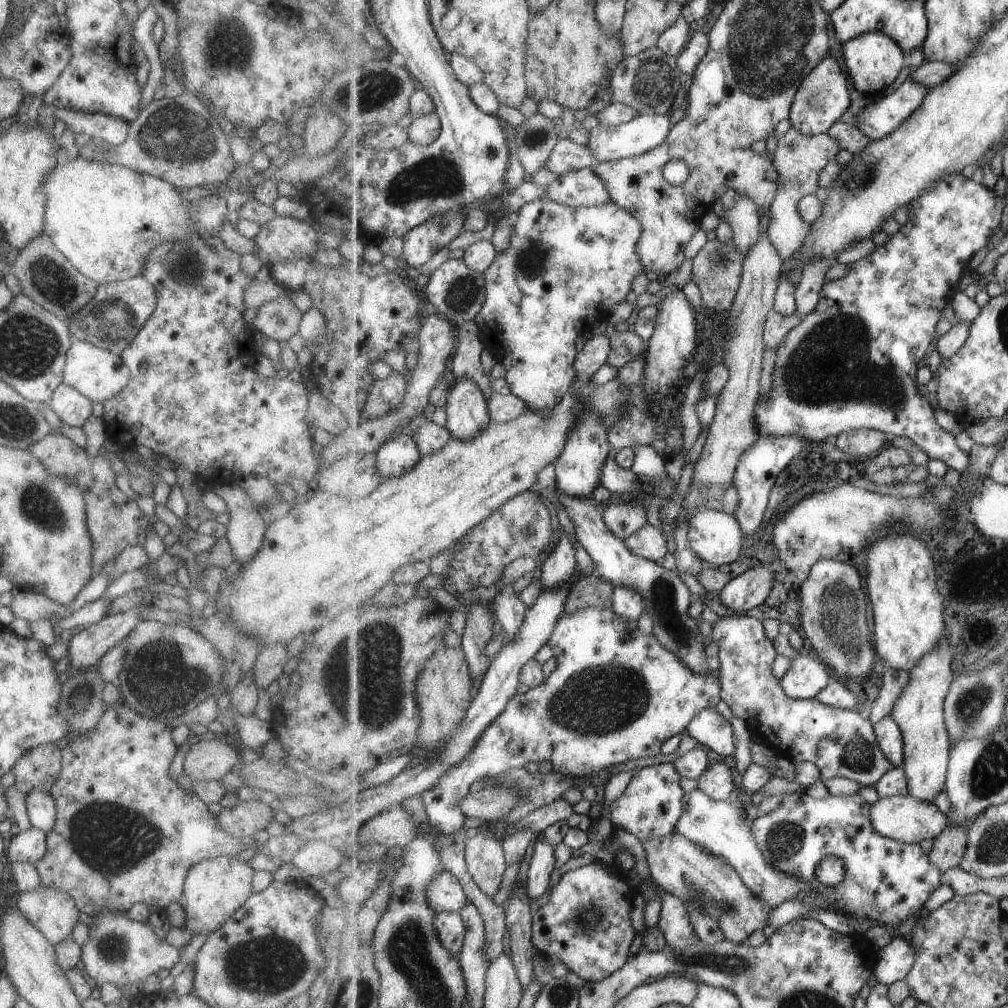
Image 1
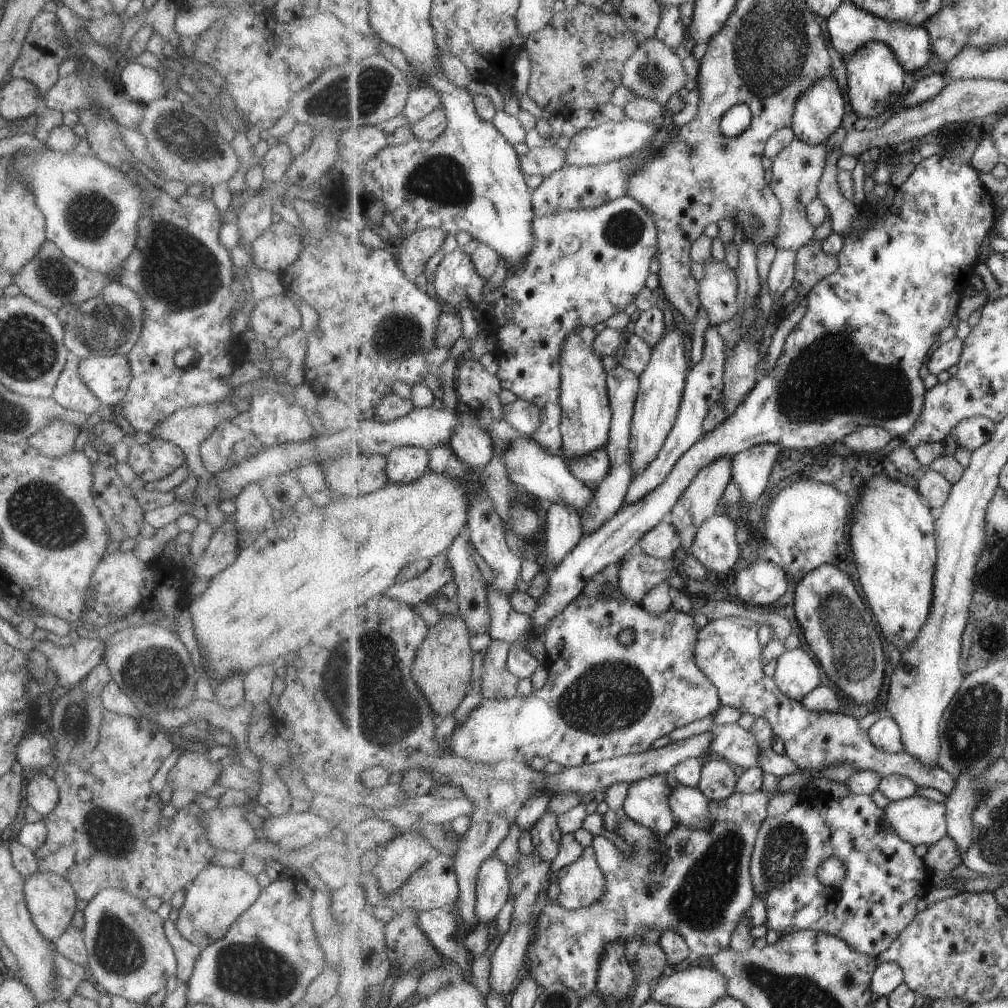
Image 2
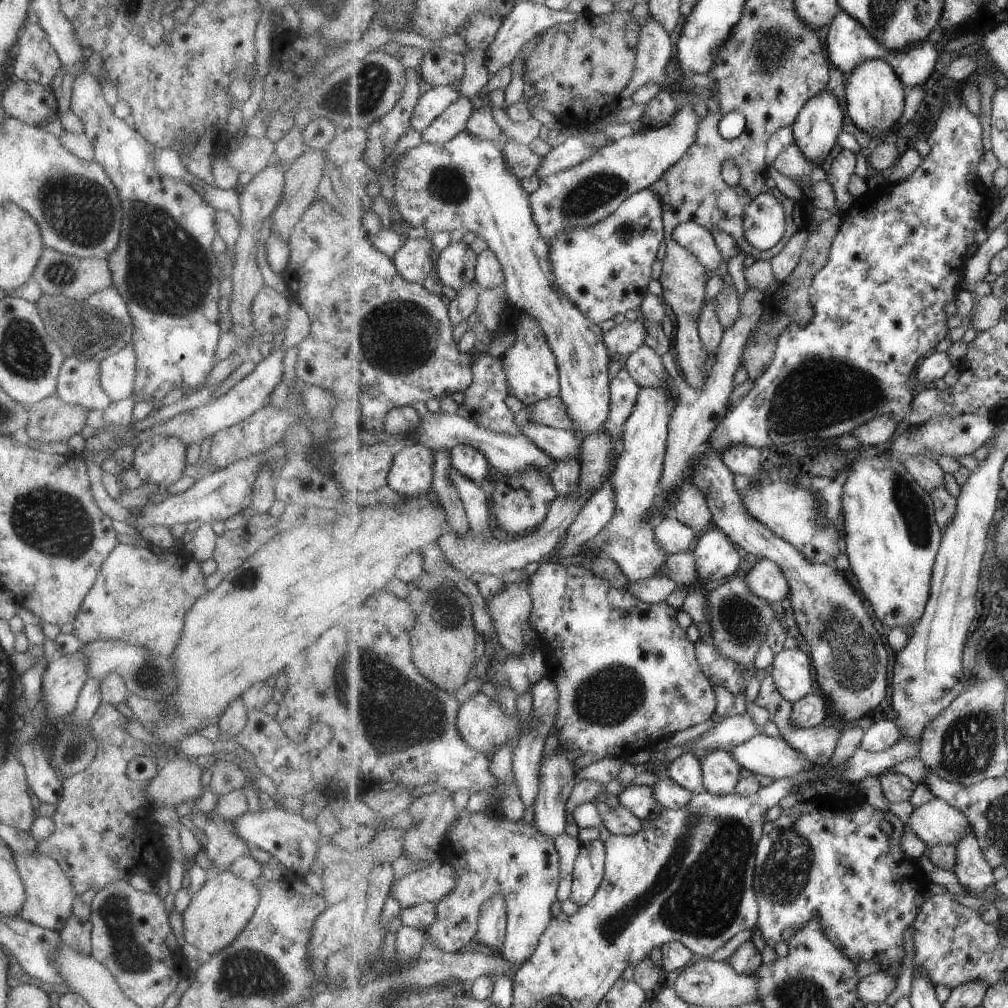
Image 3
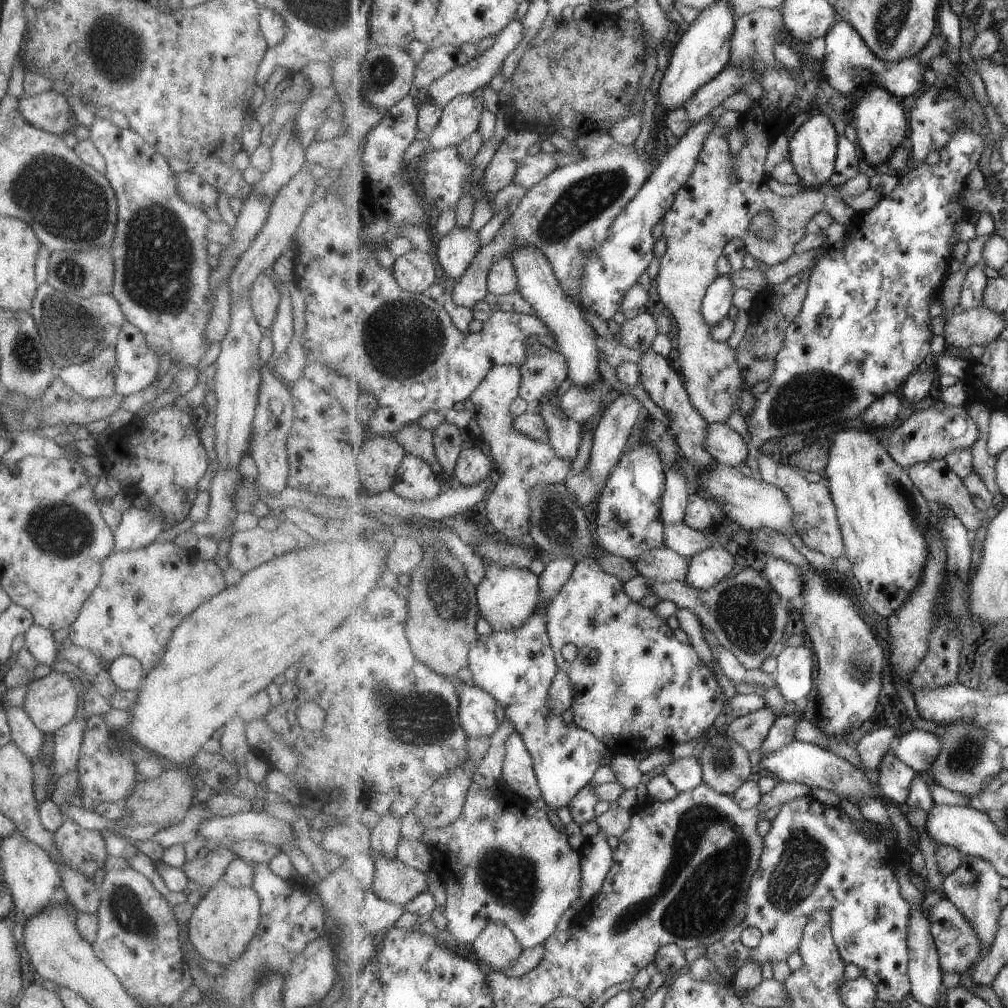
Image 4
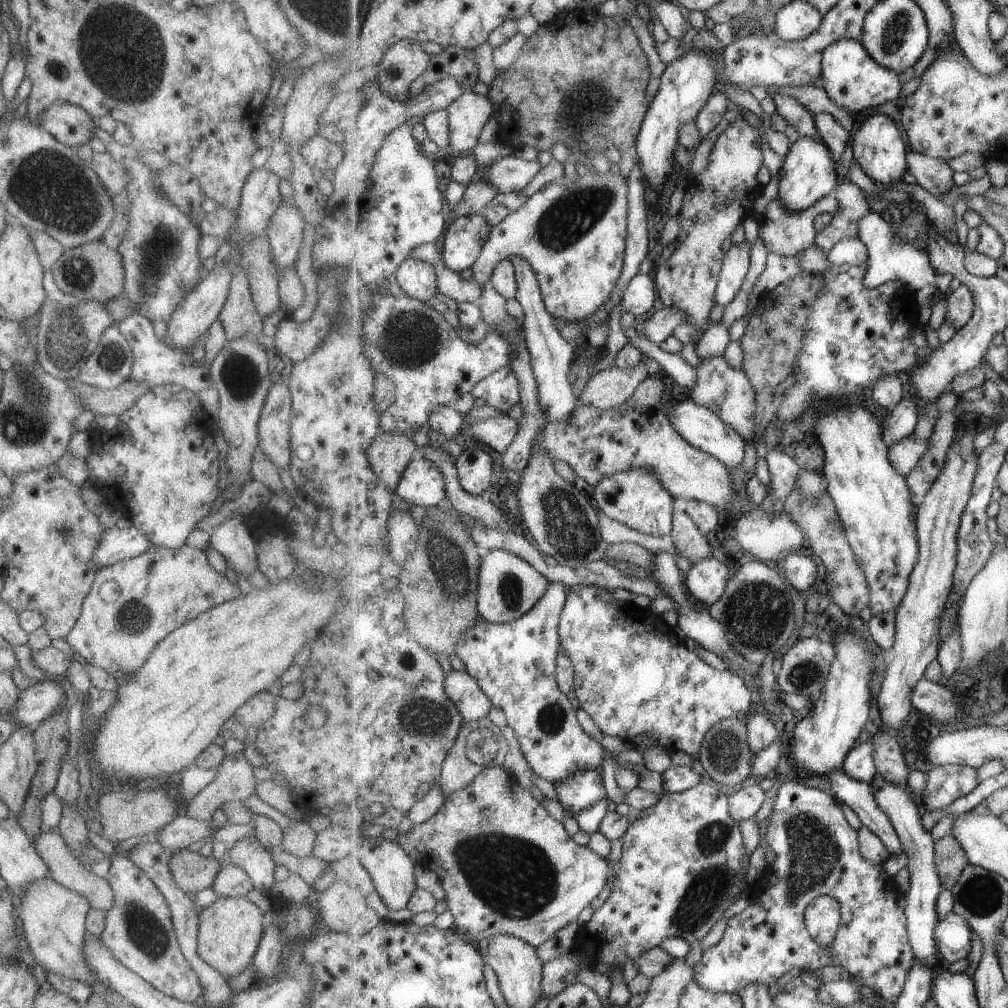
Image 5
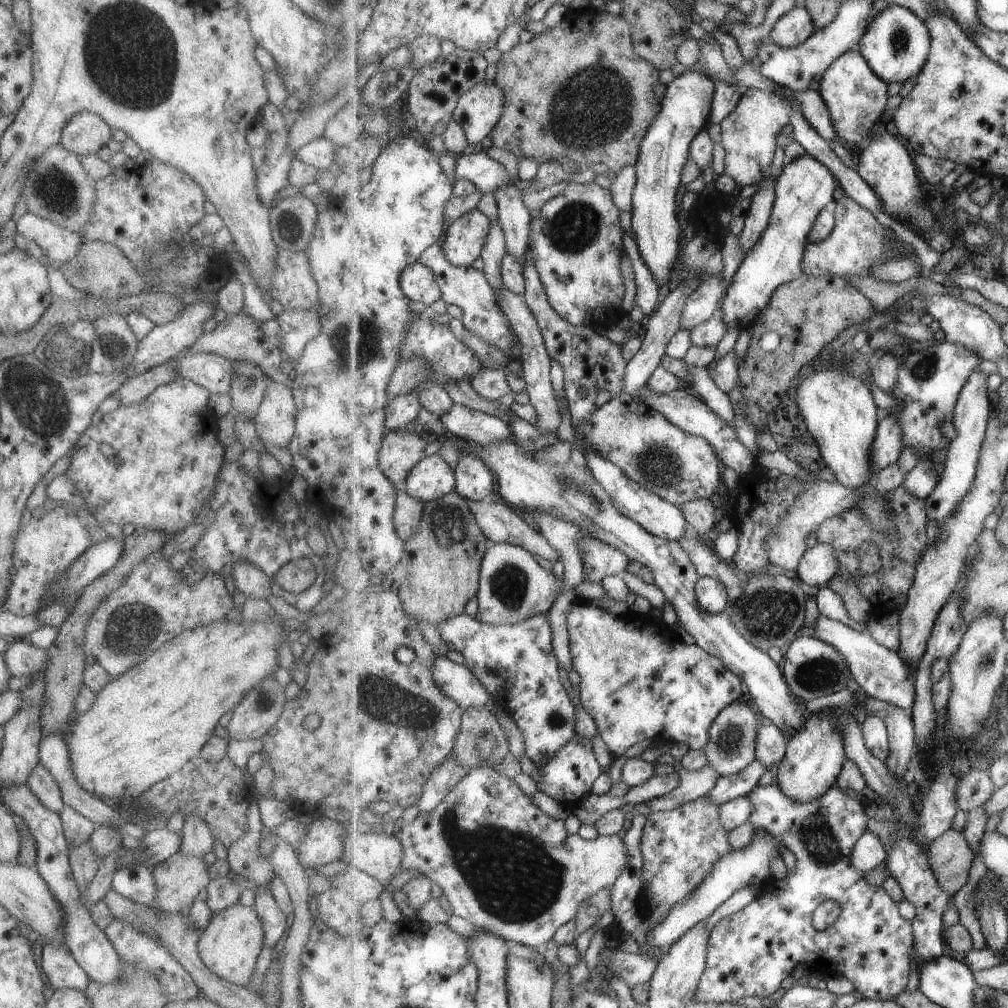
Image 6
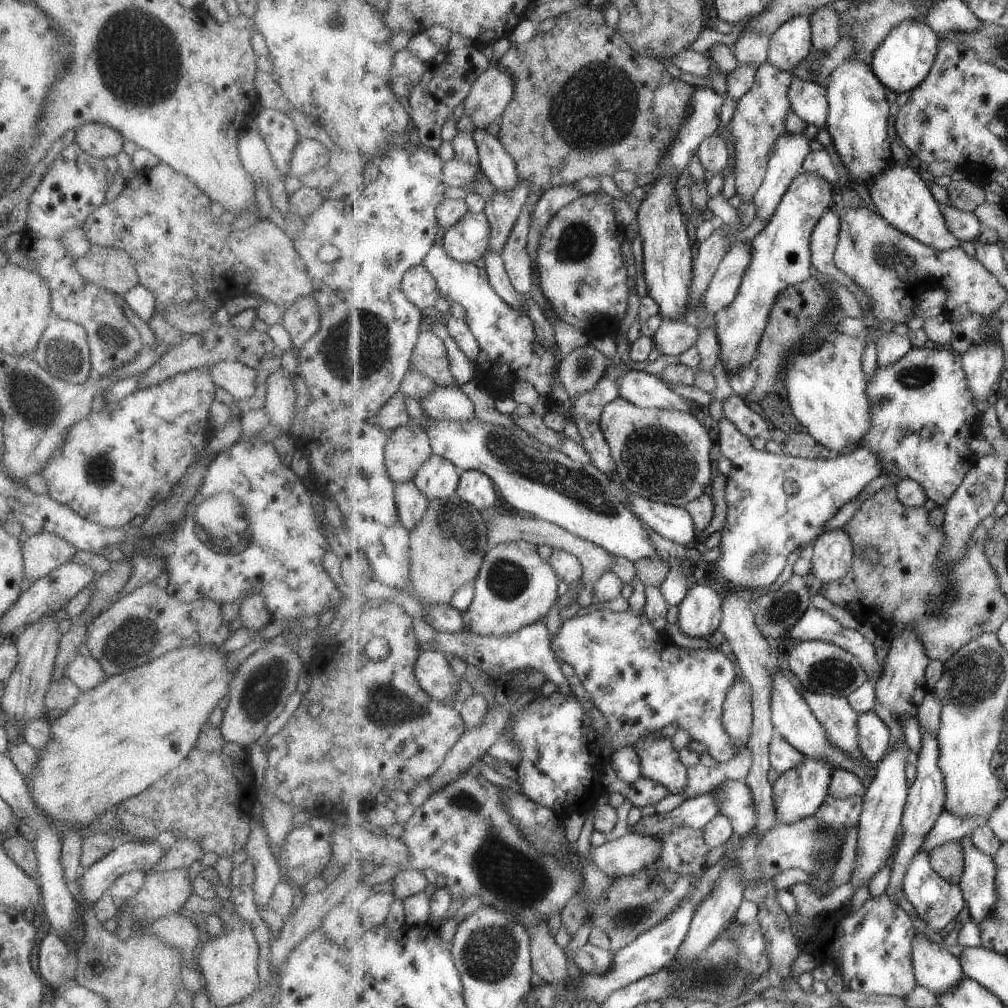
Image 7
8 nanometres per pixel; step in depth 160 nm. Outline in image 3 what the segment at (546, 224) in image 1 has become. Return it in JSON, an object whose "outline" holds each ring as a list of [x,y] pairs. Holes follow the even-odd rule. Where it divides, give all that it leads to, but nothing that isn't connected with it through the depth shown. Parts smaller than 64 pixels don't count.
{"outline":[[[653,187],[641,189],[623,202],[620,208],[604,221],[589,227],[573,229],[566,235],[549,241],[556,285],[572,298],[587,318],[593,319],[598,325],[609,318],[615,318],[617,314],[635,310],[643,304],[643,300],[649,294],[655,256],[659,252],[661,242],[665,242],[665,237],[664,200]],[[509,303],[508,322],[509,330],[516,339],[511,348],[502,355],[503,366],[508,376],[508,389],[511,395],[522,400],[526,405],[532,405],[551,397],[559,397],[562,391],[560,383],[560,366],[558,358],[549,344],[545,331],[538,320],[529,313],[521,311],[513,303]]]}

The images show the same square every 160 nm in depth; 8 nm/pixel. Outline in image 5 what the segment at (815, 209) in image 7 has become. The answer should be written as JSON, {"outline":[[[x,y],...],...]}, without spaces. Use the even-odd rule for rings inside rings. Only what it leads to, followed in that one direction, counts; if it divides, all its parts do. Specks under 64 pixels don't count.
{"outline":[[[799,136],[790,145],[790,151],[784,159],[779,175],[778,199],[791,212],[801,212],[801,210],[808,210],[811,206],[815,206],[821,198],[832,193],[840,182],[840,169],[837,167],[832,151],[821,136],[818,138]]]}

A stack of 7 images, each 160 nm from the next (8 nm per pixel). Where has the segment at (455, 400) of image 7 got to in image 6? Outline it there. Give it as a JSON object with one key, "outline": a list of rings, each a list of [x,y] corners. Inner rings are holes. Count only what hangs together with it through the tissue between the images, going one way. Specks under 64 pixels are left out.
{"outline":[[[454,404],[449,414],[440,418],[445,430],[466,442],[491,446],[510,440],[512,427],[505,420],[485,412]]]}

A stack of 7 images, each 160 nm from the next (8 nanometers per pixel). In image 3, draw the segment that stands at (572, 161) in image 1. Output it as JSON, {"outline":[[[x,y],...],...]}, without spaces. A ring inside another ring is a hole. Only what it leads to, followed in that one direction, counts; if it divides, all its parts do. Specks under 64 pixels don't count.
{"outline":[[[513,139],[503,144],[502,150],[511,173],[521,181],[536,174],[544,157],[537,156],[528,145],[524,145]]]}

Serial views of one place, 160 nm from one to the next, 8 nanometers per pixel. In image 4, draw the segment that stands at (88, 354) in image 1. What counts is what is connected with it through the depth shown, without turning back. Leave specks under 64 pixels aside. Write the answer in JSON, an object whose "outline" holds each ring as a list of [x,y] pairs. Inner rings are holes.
{"outline":[[[125,321],[113,345],[117,359],[114,392],[125,397],[140,390],[148,391],[157,376],[159,359],[149,348],[143,333]]]}

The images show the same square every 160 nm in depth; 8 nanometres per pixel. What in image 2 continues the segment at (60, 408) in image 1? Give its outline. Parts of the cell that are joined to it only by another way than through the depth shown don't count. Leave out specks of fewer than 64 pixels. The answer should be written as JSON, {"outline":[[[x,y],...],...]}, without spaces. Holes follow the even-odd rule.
{"outline":[[[72,355],[63,365],[52,392],[53,400],[64,409],[90,415],[100,406],[99,399],[86,388],[78,373],[78,358]]]}

